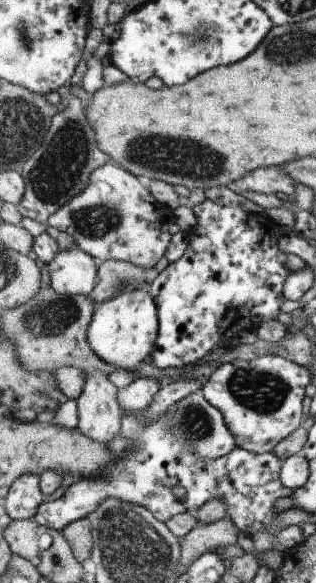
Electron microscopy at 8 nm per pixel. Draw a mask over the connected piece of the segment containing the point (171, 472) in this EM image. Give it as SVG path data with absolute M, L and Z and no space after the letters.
M123 412L123 424L118 435L113 437L106 445L111 452L111 462L105 472L97 478L76 478L75 482L54 502L42 502L39 513L35 515L40 525L64 531L71 523L78 522L82 518L90 518L97 513L100 506L108 498L118 498L130 503L147 507L158 519L166 524L177 515L193 512L196 513L204 504L211 499L224 500L228 506L228 513L234 518L241 531L254 537L254 534L262 529L266 523L278 514L274 513L274 505L280 497L291 497L291 490L284 485L281 478L282 460L274 453L257 454L247 449L237 447L227 456L205 460L199 458L190 444L173 434L173 417L166 413L157 420L147 422L144 412Z

